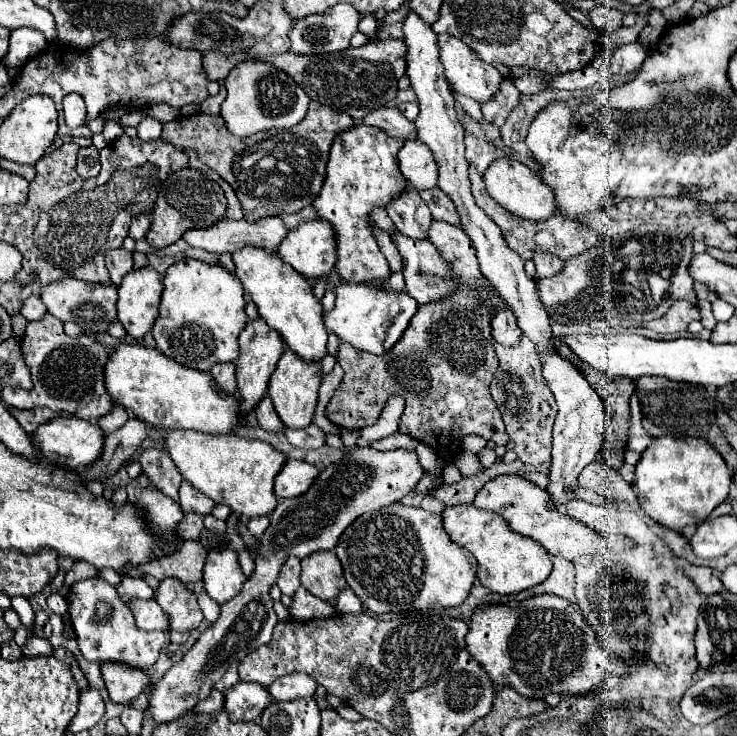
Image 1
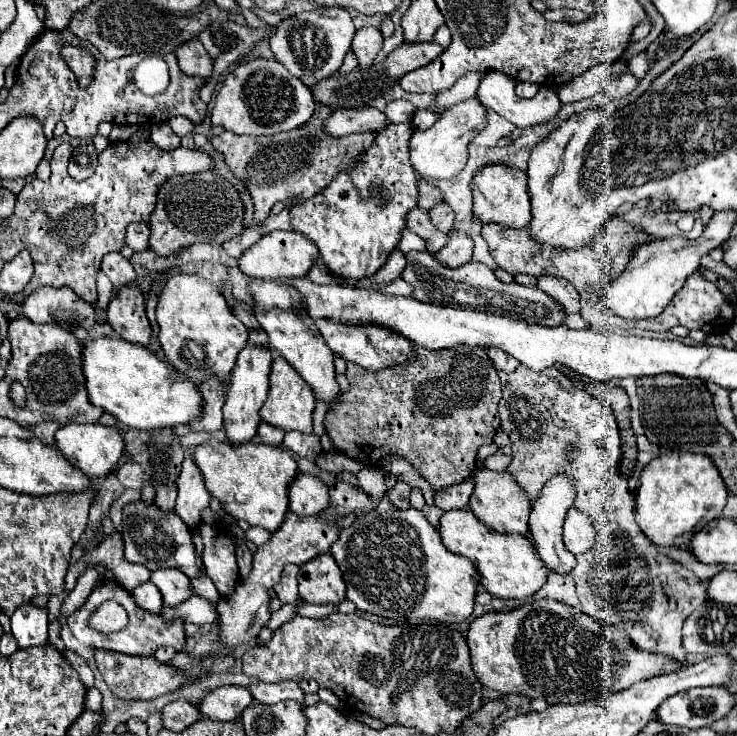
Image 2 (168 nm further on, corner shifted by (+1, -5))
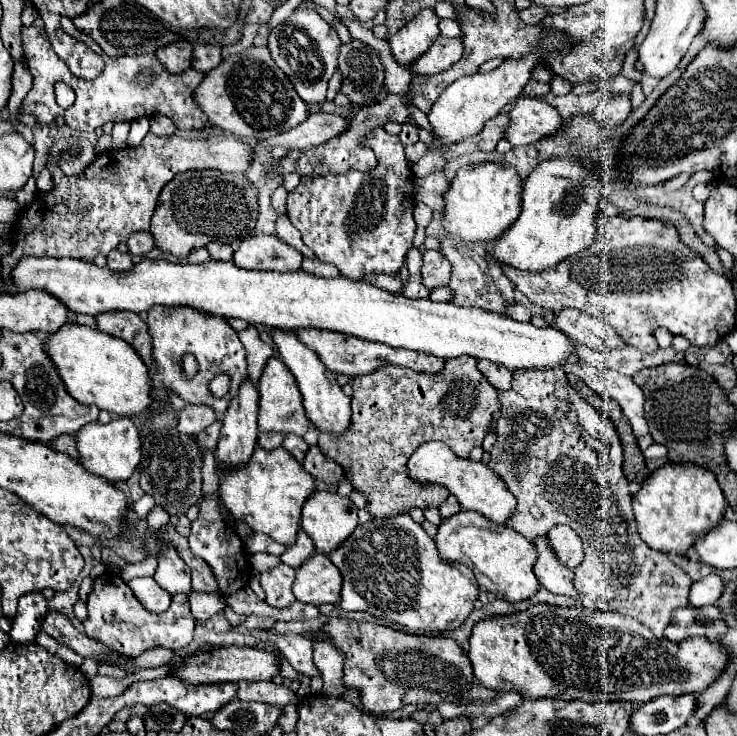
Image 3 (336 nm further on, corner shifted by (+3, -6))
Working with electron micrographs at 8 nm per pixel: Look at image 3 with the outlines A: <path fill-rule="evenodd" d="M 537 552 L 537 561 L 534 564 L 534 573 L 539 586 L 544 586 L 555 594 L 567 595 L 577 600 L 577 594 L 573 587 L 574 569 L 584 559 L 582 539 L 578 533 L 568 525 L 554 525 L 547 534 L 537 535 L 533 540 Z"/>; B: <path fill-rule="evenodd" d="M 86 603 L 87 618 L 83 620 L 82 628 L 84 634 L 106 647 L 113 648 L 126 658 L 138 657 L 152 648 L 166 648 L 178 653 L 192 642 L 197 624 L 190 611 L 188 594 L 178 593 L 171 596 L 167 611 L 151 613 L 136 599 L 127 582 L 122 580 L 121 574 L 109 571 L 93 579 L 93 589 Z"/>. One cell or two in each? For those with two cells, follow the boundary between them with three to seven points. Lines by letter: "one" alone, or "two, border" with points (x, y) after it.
A: two, border (547, 534), (548, 544), (555, 552), (555, 555), (573, 570)
B: one

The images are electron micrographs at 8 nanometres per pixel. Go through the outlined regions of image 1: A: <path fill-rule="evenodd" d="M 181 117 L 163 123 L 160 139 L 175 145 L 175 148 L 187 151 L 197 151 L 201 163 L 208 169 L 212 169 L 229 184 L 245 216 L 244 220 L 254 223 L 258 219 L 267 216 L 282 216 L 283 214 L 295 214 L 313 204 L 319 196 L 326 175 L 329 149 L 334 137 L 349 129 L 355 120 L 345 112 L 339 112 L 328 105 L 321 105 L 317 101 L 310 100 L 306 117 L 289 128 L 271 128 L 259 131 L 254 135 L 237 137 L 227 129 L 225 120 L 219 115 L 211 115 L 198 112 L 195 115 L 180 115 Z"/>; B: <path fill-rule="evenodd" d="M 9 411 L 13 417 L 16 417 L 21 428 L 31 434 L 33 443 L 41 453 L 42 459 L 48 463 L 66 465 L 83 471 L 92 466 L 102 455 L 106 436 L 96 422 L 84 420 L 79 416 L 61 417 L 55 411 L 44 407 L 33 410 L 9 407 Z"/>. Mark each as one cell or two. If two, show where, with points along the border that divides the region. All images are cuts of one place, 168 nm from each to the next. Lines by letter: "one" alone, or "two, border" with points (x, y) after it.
A: one
B: two, border (58, 416), (41, 422), (32, 434)

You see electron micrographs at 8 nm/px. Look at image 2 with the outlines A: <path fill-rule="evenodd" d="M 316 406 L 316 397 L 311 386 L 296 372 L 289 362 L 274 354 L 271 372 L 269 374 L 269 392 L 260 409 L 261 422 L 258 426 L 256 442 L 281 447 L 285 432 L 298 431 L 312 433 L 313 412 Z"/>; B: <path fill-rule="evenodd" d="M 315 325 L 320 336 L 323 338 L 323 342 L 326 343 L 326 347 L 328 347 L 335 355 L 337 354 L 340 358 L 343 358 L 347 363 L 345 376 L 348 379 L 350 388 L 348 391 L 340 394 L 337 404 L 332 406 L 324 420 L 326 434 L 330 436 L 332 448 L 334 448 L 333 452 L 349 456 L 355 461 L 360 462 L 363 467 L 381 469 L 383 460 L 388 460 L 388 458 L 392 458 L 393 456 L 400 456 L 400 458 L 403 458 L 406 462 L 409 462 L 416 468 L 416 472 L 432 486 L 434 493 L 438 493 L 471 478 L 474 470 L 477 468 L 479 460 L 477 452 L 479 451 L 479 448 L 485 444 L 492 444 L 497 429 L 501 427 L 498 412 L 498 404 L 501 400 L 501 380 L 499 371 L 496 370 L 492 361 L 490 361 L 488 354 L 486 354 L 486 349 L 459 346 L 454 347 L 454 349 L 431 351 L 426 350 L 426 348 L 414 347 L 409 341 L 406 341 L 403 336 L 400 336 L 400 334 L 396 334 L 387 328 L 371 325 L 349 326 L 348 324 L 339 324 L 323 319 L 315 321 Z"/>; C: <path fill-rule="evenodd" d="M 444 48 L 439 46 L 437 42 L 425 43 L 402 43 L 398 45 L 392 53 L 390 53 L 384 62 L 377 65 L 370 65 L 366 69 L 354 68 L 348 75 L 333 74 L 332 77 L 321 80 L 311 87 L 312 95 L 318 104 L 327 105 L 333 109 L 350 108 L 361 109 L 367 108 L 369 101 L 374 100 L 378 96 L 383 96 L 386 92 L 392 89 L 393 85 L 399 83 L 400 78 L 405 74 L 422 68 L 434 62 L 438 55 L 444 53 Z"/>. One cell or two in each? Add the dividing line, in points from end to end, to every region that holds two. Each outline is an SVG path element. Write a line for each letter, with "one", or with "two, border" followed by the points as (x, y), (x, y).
A: two, border (261, 421), (266, 421), (271, 425), (279, 427), (284, 432)
B: two, border (414, 347), (414, 358), (404, 365), (371, 370), (352, 362), (347, 363)
C: one

